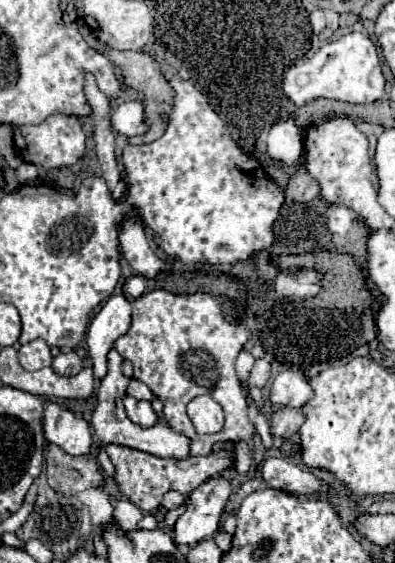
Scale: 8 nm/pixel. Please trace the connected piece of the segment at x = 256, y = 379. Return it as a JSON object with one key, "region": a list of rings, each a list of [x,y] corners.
{"region":[[[256,359],[252,371],[250,371],[250,377],[248,377],[248,385],[256,385],[256,387],[264,387],[266,381],[270,377],[270,363],[268,359]]]}

